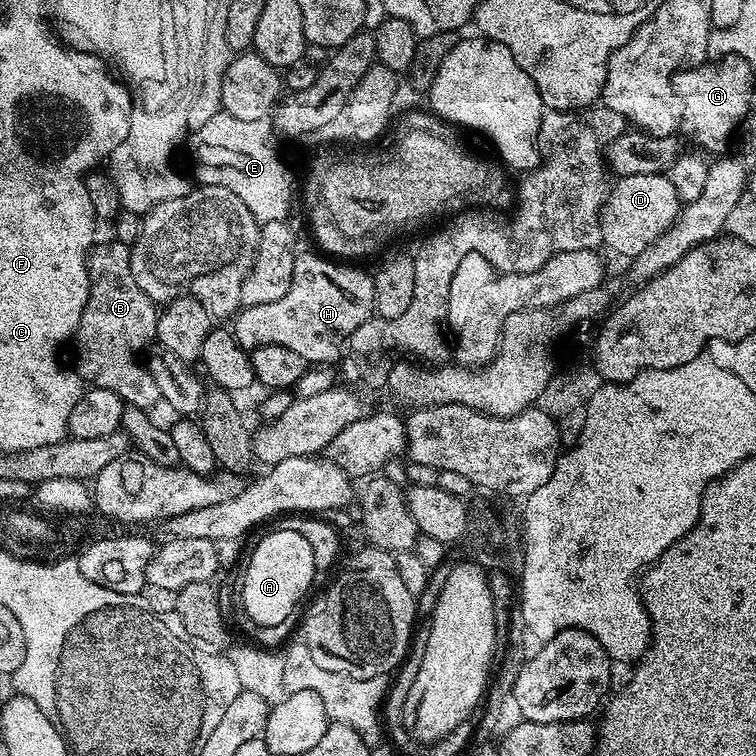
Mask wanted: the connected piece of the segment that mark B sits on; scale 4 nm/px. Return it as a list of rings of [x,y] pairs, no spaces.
[[[97,243],[88,253],[88,301],[84,307],[85,317],[75,334],[76,364],[81,381],[91,382],[95,387],[105,388],[120,396],[125,405],[133,404],[152,410],[161,403],[158,386],[143,363],[136,364],[136,343],[144,343],[156,335],[157,305],[134,282],[130,274],[129,245]]]

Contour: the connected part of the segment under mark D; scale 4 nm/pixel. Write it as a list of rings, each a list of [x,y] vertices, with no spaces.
[[[636,173],[619,177],[611,185],[608,201],[600,212],[600,240],[620,256],[633,258],[664,233],[676,220],[682,207],[680,195],[674,190],[667,175]]]

